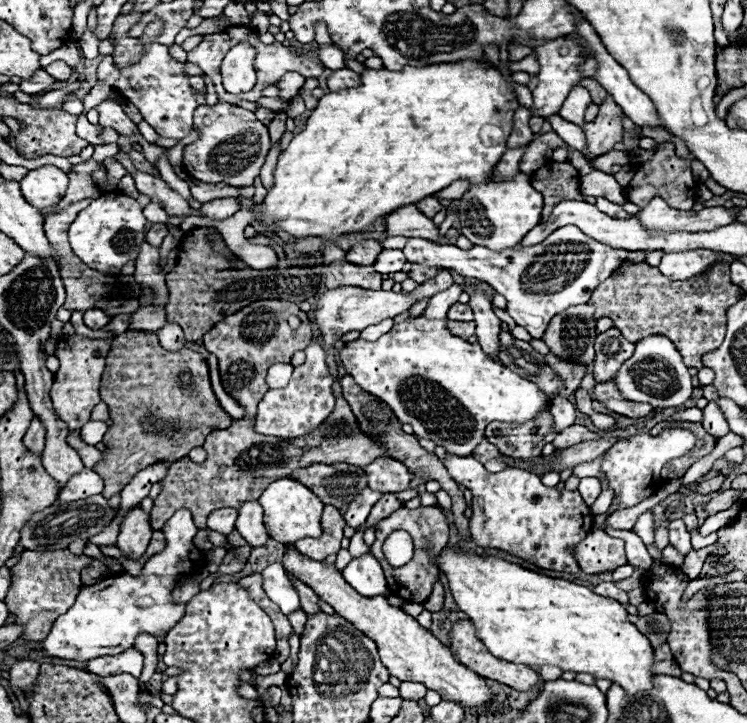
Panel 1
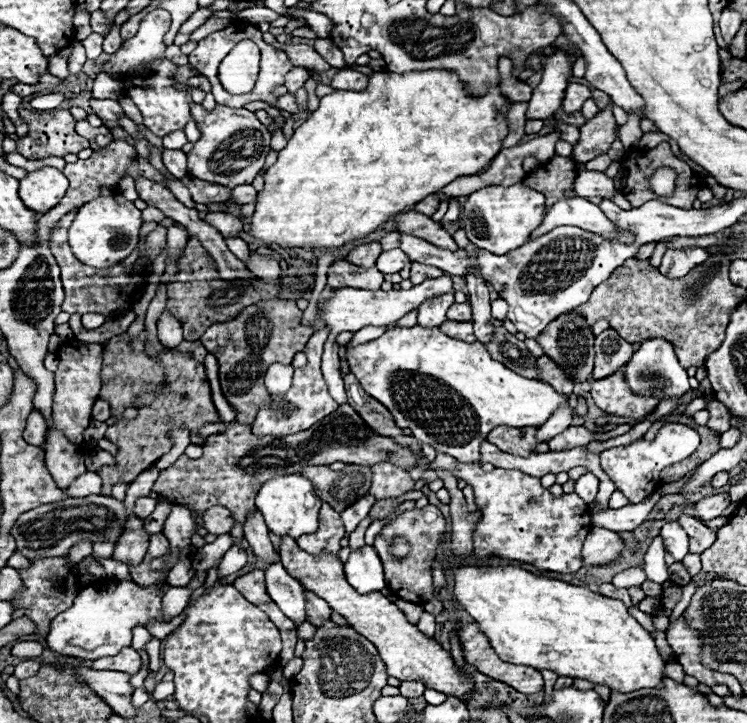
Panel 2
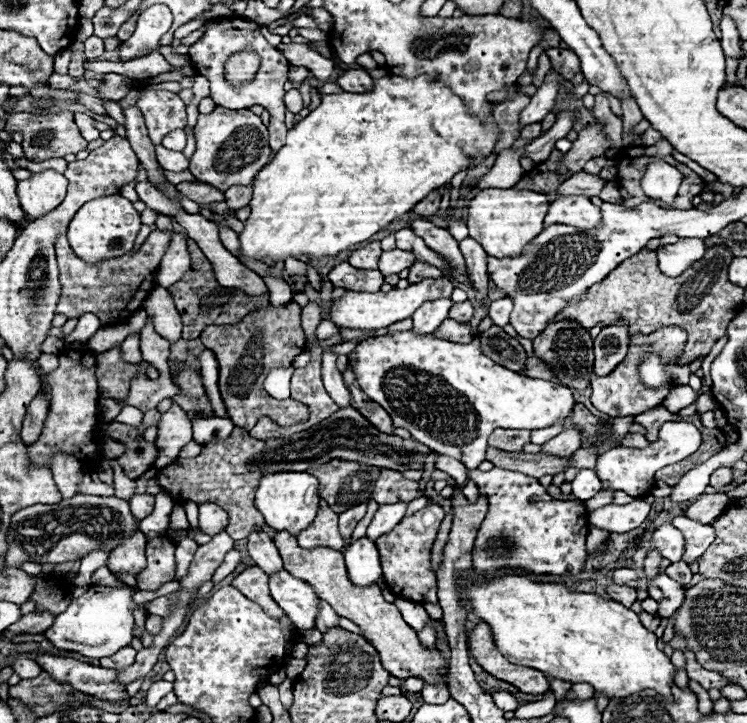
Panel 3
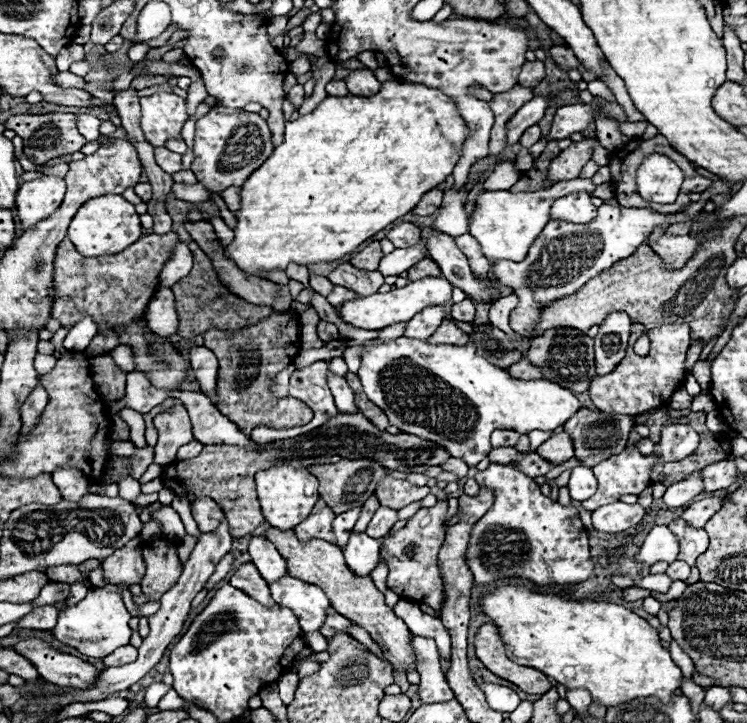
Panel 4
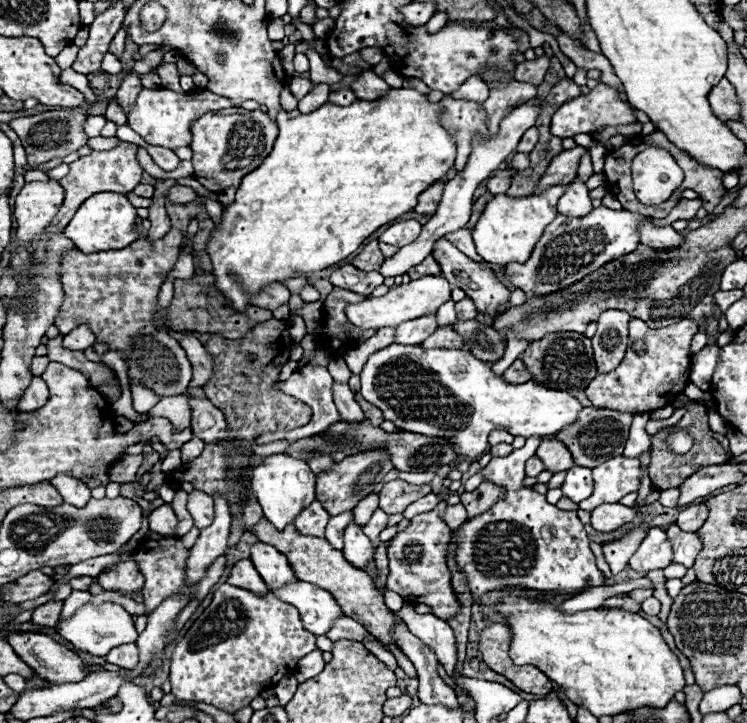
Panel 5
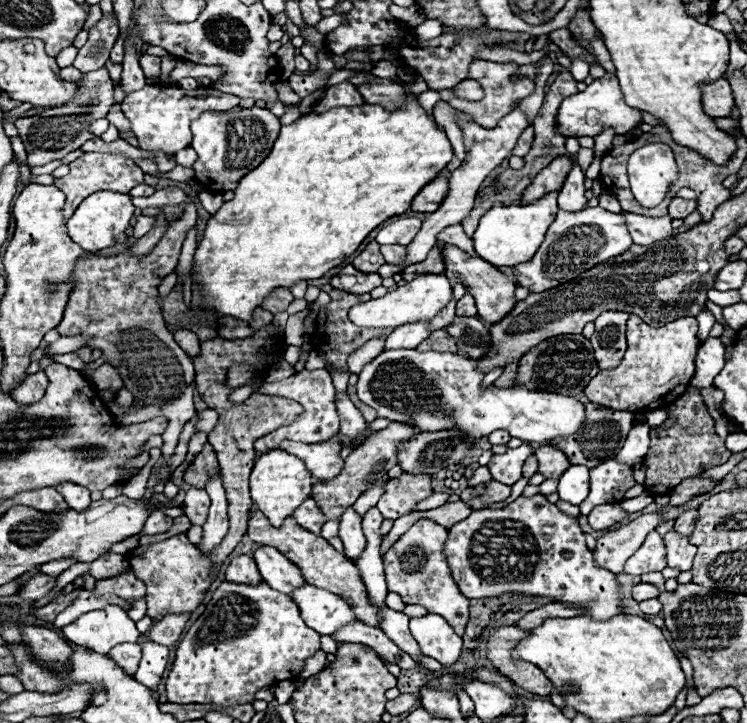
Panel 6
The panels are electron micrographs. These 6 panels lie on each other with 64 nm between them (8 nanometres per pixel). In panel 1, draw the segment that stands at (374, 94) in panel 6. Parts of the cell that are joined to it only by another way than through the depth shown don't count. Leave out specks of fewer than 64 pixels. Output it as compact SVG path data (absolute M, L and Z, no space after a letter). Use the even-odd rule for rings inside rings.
M340 68L330 74L328 88L330 90L344 90L344 88L358 86L358 82L360 82L360 76L356 72L352 72L350 68Z

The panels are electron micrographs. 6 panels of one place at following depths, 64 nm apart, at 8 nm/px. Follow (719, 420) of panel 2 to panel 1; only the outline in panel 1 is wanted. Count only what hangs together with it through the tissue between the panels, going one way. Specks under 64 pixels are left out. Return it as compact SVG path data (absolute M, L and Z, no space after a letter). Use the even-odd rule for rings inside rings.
M708 402L708 406L702 410L702 426L704 430L708 430L716 440L720 440L722 436L726 436L730 432L728 422L724 418L724 414L720 412L720 408L716 406L716 402Z

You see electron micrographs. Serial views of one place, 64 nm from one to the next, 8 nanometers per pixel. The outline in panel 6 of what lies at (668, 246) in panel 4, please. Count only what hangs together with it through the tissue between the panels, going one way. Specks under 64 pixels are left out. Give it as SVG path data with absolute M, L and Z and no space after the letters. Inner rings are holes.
M624 212L624 216L626 216L628 230L630 230L630 234L632 234L636 244L650 246L650 244L654 244L658 240L666 240L666 238L672 236L670 216L648 218L648 216L630 214L630 212Z

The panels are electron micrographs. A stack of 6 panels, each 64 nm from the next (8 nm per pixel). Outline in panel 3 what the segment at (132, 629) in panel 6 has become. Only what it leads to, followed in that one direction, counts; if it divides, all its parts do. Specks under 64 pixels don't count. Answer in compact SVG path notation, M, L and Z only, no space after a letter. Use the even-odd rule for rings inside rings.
M92 584L88 592L80 598L72 600L66 612L54 618L50 630L46 630L46 638L58 648L68 652L78 652L88 658L104 658L118 652L118 648L130 646L132 642L132 626L134 626L134 588L112 588L112 586L98 586Z

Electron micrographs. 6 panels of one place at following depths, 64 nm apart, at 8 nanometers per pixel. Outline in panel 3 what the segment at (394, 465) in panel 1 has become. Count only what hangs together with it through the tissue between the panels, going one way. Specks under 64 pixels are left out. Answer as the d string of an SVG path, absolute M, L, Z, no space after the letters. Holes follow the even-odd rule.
M380 468L378 480L374 482L372 498L378 504L396 504L396 502L410 502L416 498L418 482L408 480L398 470Z

